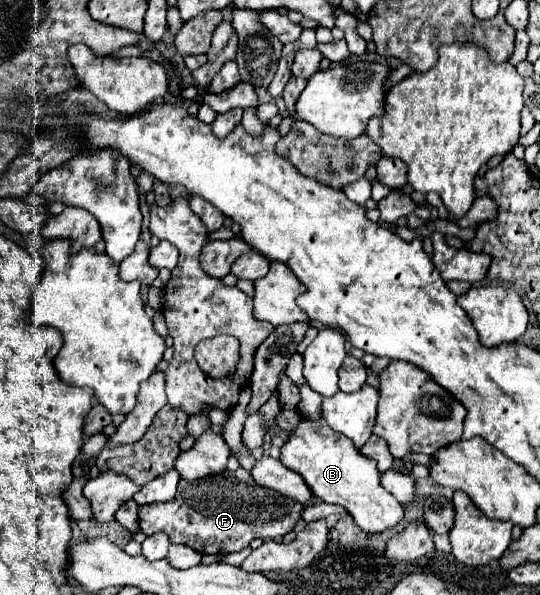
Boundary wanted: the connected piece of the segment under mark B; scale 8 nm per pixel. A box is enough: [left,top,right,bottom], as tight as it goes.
[280,416,404,532]

